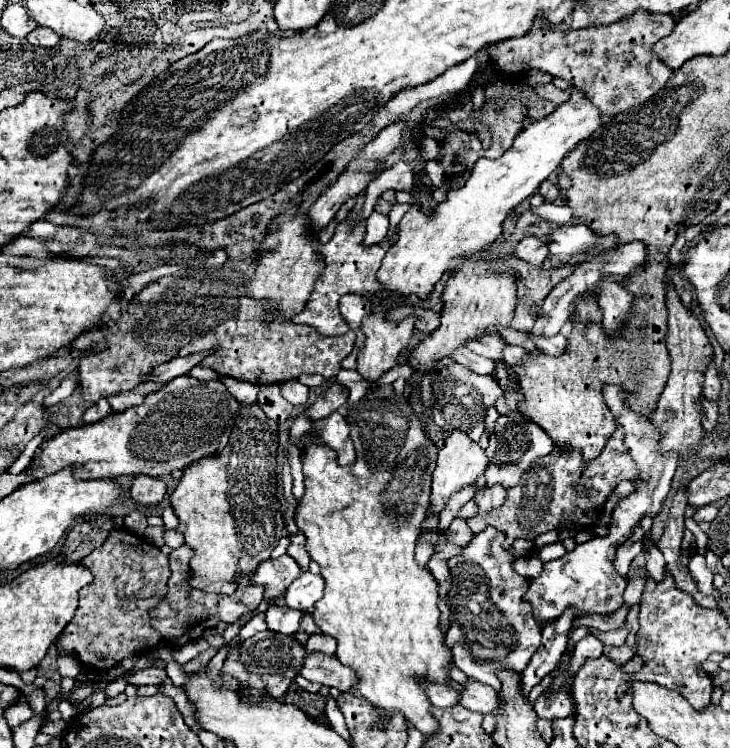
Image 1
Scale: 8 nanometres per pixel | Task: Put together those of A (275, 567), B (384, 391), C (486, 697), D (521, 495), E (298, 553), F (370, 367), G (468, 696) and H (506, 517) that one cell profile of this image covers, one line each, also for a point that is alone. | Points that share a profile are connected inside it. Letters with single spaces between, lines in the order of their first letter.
A
B
C G
D H
E
F

